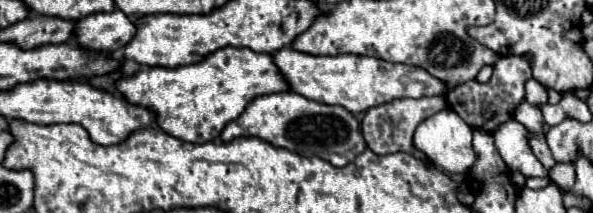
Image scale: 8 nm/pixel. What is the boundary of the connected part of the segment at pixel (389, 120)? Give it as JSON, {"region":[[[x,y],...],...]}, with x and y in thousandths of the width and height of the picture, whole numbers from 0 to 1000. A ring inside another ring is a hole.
{"region":[[[712,455],[712,465],[675,465],[675,474],[661,474],[654,493],[637,493],[617,521],[617,549],[610,559],[610,634],[621,671],[621,690],[634,718],[634,728],[654,728],[654,718],[668,718],[668,709],[685,709],[685,718],[698,718],[702,737],[715,746],[718,737],[702,709],[695,690],[695,624],[705,596],[708,568],[715,568],[718,549],[745,521],[752,502],[752,465],[749,455]]]}

